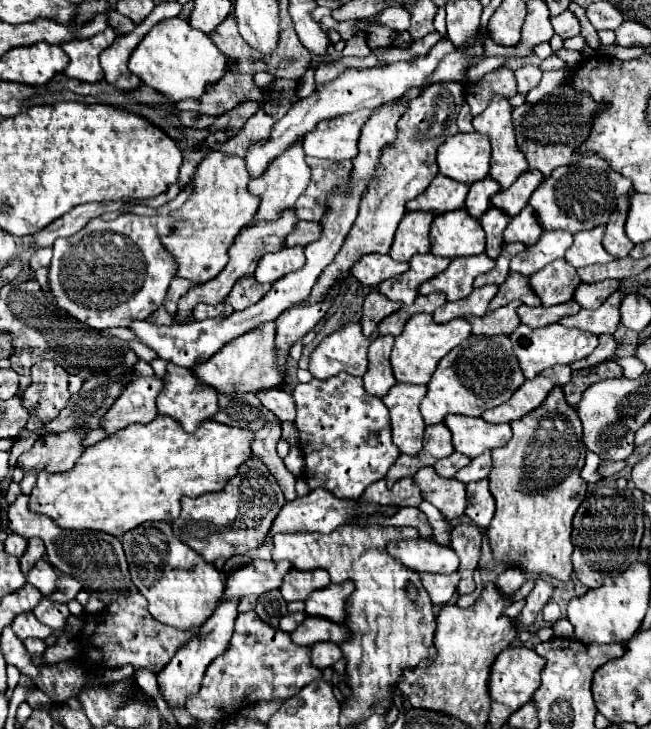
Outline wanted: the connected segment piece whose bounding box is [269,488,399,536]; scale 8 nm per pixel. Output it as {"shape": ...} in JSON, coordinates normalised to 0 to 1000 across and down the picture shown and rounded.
{"shape":[[[481,672],[465,683],[453,683],[447,689],[441,689],[435,694],[435,700],[429,702],[429,708],[419,716],[419,724],[413,730],[413,735],[422,735],[429,730],[438,733],[450,733],[450,730],[496,730],[496,733],[508,733],[512,727],[518,727],[521,722],[539,719],[539,705],[573,705],[576,700],[582,700],[582,705],[604,705],[607,700],[613,700],[613,694],[551,694],[551,686],[545,689],[533,689],[524,683],[512,683],[512,678],[505,672]]]}

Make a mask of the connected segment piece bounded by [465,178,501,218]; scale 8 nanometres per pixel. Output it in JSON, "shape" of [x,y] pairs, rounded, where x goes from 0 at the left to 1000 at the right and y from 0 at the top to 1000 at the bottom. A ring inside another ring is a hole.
{"shape":[[[745,244],[742,250],[730,250],[730,255],[720,258],[720,266],[714,274],[714,288],[727,299],[739,299],[745,294],[745,288],[751,285],[754,269],[763,266],[767,261],[770,261],[770,255],[754,244]]]}

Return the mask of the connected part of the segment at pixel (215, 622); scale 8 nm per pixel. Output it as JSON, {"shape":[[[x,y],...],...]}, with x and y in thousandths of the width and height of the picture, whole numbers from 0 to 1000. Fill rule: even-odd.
{"shape":[[[366,819],[346,820],[315,856],[306,861],[306,870],[300,875],[293,875],[293,881],[287,881],[287,886],[278,886],[278,892],[263,903],[263,908],[241,925],[244,947],[247,947],[250,957],[260,963],[263,974],[281,971],[284,957],[306,949],[306,941],[309,941],[309,933],[312,933],[318,914],[324,911],[324,905],[330,905],[349,889],[355,867],[359,864],[359,852],[366,844],[367,824]]]}

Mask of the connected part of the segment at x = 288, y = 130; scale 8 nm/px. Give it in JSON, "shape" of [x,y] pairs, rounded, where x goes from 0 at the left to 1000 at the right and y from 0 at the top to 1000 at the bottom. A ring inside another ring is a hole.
{"shape":[[[684,52],[677,55],[671,63],[662,66],[662,71],[650,80],[637,80],[637,85],[625,88],[625,85],[610,85],[610,88],[579,88],[573,93],[530,93],[512,112],[502,112],[502,115],[487,115],[484,118],[484,126],[475,132],[475,134],[465,134],[465,137],[456,137],[444,154],[425,165],[419,170],[419,178],[413,184],[413,189],[407,192],[398,192],[392,198],[386,198],[379,203],[379,214],[376,214],[376,225],[379,225],[379,236],[386,244],[398,244],[410,228],[429,214],[435,211],[435,206],[447,203],[450,198],[456,198],[459,192],[465,192],[465,187],[478,178],[484,178],[484,173],[496,165],[505,165],[505,162],[518,162],[518,159],[530,159],[530,156],[539,156],[545,151],[573,151],[579,145],[585,145],[588,140],[598,140],[598,137],[607,137],[607,134],[616,134],[631,118],[641,118],[647,121],[650,112],[659,107],[659,102],[671,93],[674,82],[687,74],[687,71],[696,71],[699,63]]]}

